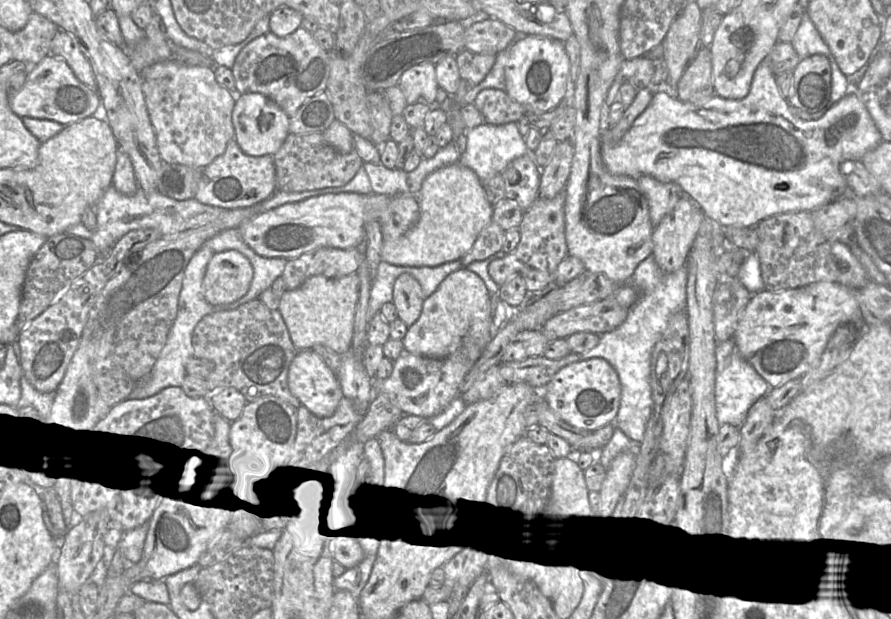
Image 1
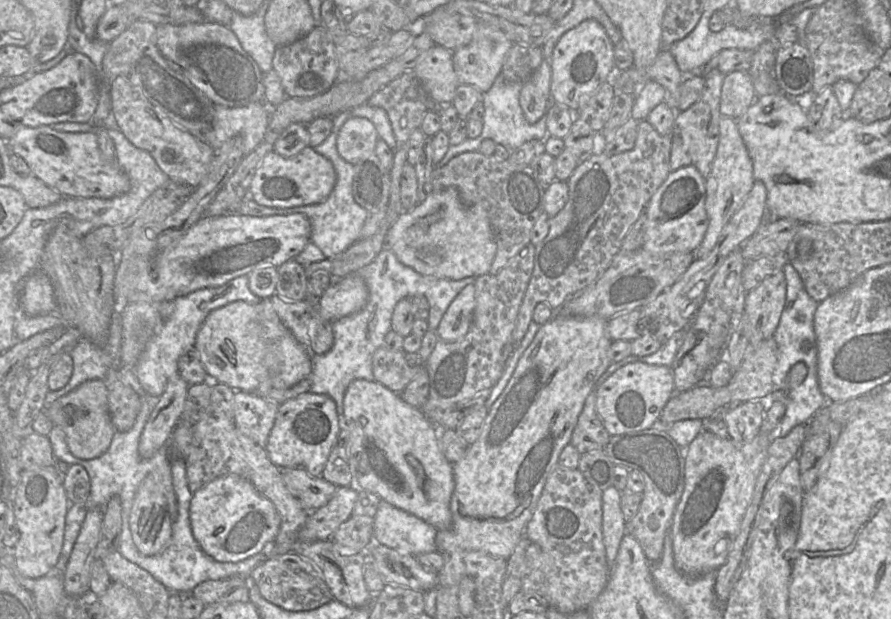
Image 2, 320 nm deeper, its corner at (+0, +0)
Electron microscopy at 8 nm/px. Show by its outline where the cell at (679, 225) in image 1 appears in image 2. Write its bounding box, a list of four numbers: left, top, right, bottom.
[693,115,754,258]

